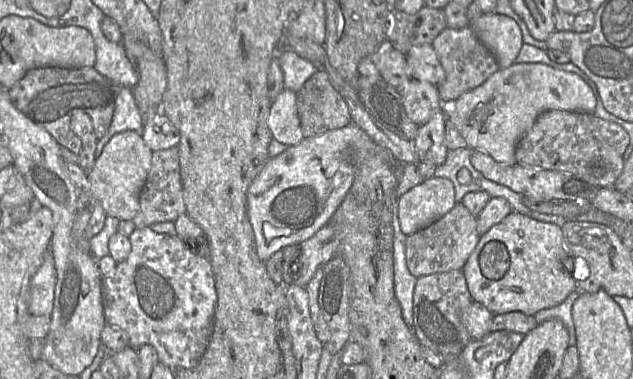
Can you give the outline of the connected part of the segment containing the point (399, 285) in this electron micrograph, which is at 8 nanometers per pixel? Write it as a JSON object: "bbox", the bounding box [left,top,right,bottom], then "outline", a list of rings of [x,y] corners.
{"bbox":[393,198,417,329],"outline":[[[398,198],[393,211],[393,269],[394,293],[401,307],[405,323],[413,329],[413,294],[417,279],[407,267],[405,258],[405,242],[407,236],[401,231],[398,218]]]}

